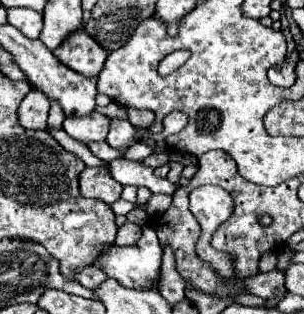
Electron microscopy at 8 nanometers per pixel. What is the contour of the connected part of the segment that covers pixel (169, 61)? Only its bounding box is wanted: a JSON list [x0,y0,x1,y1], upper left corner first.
[159,50,189,76]

